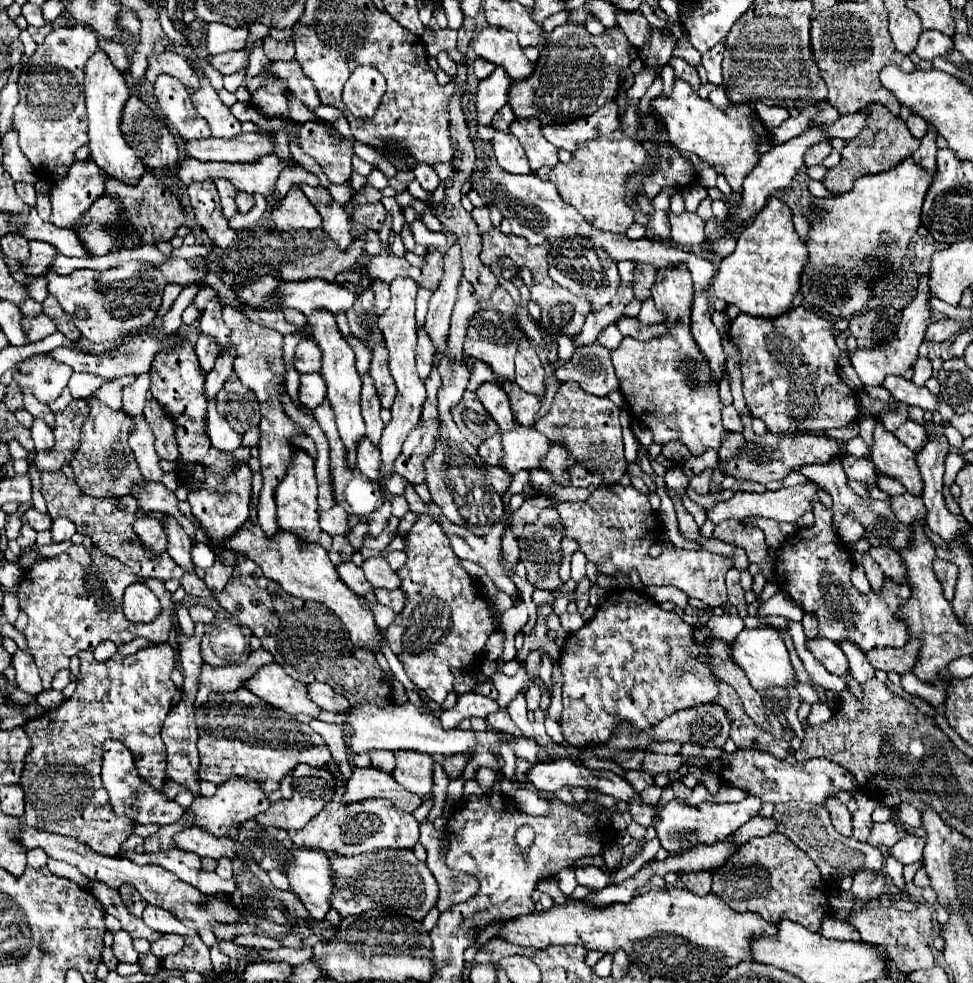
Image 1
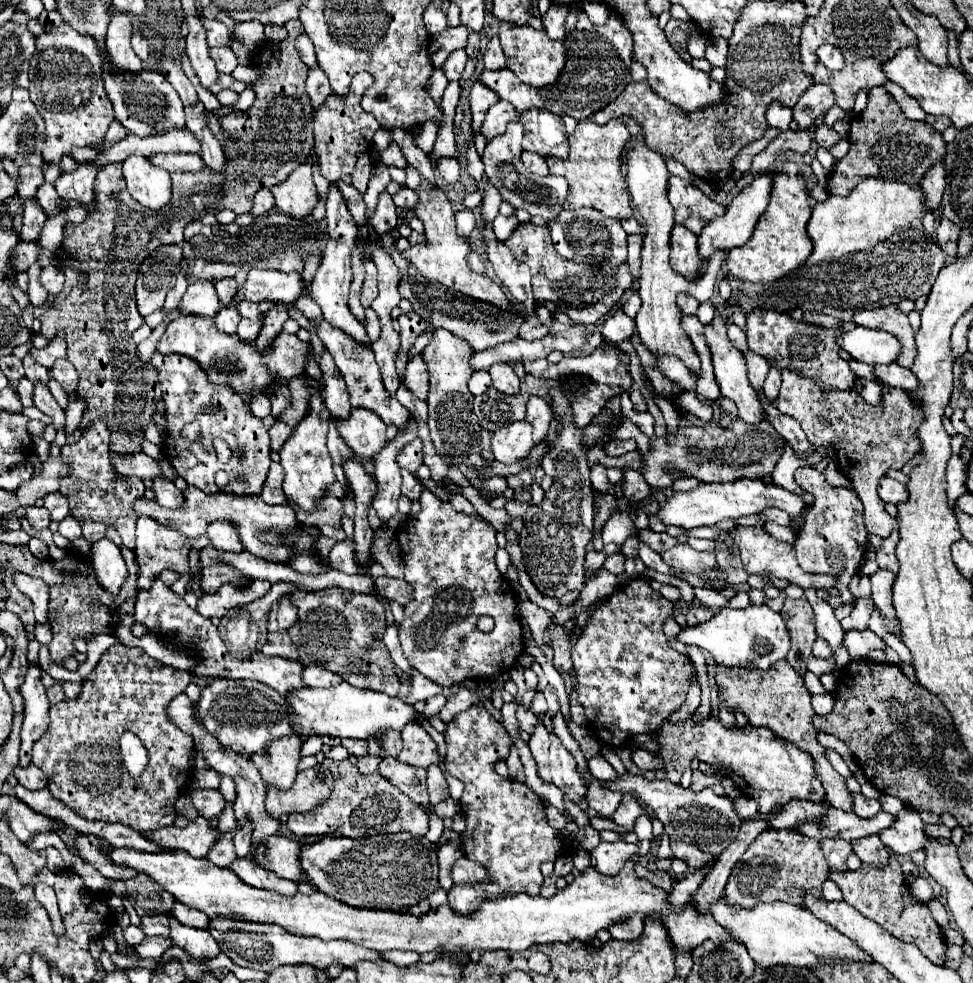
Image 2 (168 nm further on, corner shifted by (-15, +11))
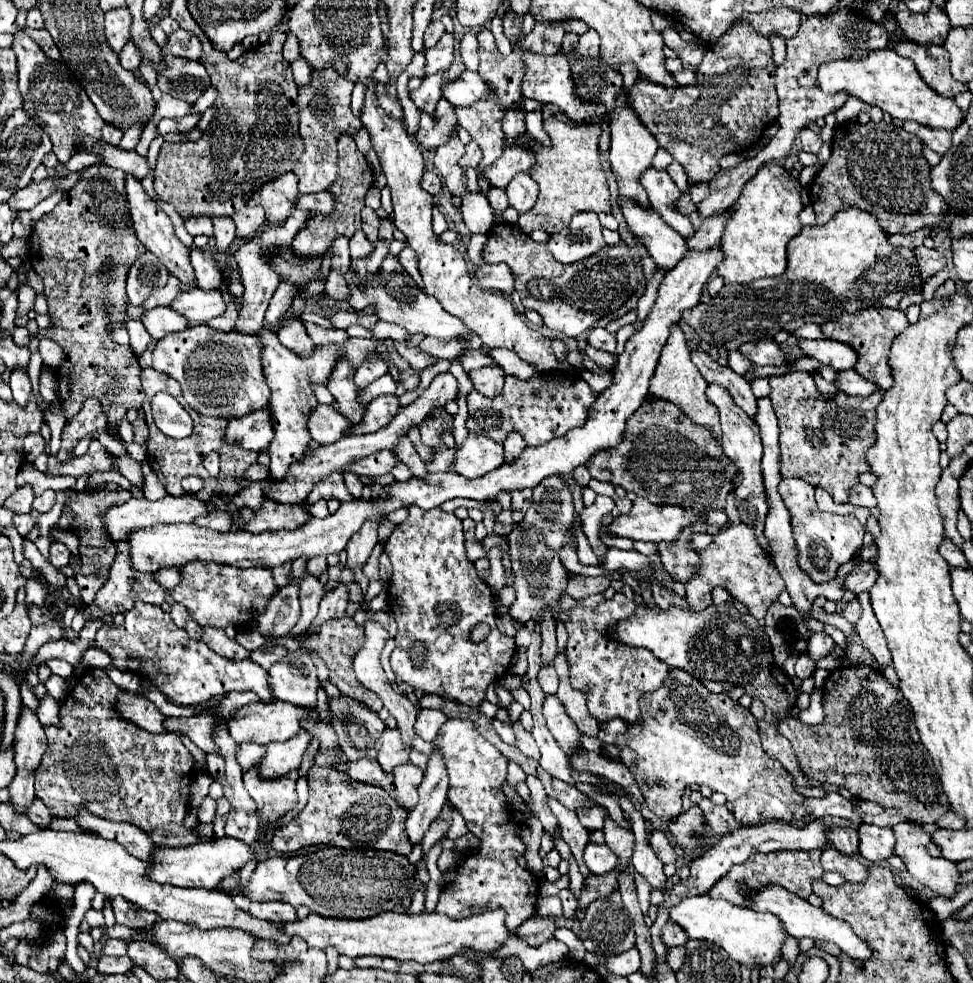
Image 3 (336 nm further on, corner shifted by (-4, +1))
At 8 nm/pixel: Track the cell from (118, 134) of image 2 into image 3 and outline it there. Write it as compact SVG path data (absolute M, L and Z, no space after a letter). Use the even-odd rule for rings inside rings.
M105 124L103 126L103 140L107 140L109 144L119 144L121 142L121 130L117 130L117 126L109 126L109 124Z

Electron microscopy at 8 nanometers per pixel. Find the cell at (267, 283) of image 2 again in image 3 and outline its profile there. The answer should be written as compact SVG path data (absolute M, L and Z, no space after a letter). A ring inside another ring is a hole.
M193 288L187 292L181 292L173 304L171 310L181 312L181 316L187 318L189 324L205 324L207 320L219 316L225 312L225 302L219 290L201 290Z

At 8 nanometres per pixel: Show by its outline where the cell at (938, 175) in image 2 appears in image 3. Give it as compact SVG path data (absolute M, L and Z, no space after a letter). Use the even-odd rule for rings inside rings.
M921 228L921 230L917 230L917 232L903 234L903 236L899 236L899 238L889 238L889 242L891 242L893 246L905 246L905 248L915 250L917 246L921 246L921 244L923 244L923 238L927 236L927 232L929 232L929 230L931 230L931 228Z

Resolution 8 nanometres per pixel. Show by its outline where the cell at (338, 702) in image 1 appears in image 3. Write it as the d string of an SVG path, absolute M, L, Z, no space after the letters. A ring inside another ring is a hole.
M297 650L297 652L287 652L285 658L275 662L269 670L269 686L273 690L273 696L283 702L291 702L295 706L315 706L317 702L317 672L311 662L309 652Z

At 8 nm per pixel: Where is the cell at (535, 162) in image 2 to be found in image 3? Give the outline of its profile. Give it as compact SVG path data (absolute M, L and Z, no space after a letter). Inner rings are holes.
M515 174L515 178L507 186L507 196L509 196L509 206L513 206L519 214L529 212L535 202L537 202L537 182L527 174Z

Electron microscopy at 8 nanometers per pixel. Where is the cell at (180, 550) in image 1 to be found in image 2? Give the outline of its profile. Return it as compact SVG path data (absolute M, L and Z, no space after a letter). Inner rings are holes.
M156 478L154 492L156 492L156 502L164 508L176 510L176 508L180 508L180 504L184 504L184 494L168 478Z

